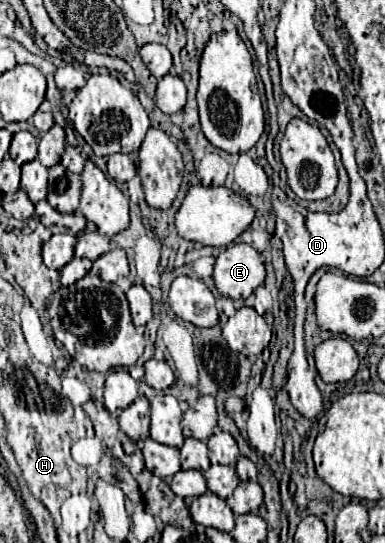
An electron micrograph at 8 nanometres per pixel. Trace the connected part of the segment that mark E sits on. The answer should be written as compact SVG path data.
M243 242L231 244L215 260L215 288L227 298L249 298L265 280L265 266L259 252Z

